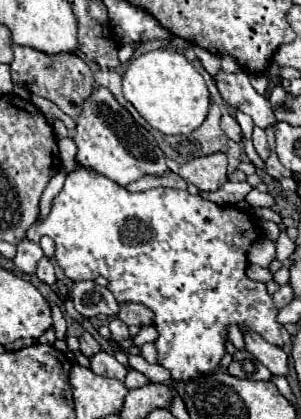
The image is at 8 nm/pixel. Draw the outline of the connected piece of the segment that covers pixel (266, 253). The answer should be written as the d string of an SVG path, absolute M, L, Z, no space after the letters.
M258 239L250 251L248 251L248 261L254 263L254 265L260 265L260 267L268 267L270 261L276 257L276 251L274 251L274 243L270 239Z

